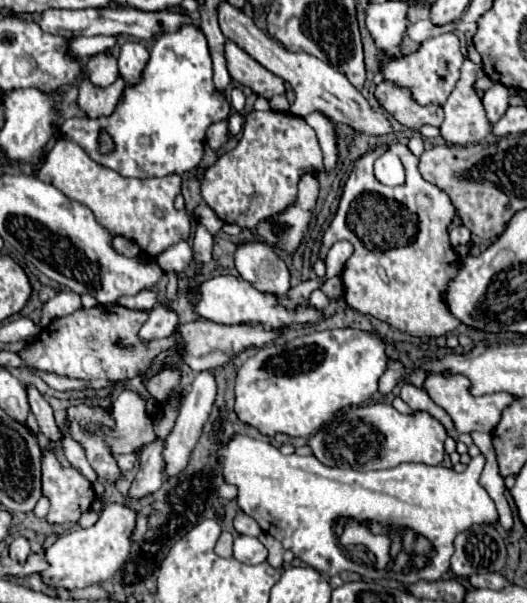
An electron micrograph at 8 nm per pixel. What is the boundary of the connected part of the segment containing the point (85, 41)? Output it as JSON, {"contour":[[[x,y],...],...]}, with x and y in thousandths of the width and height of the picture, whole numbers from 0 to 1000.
{"contour":[[[142,60],[135,66],[127,66],[127,76],[131,83],[150,93],[150,96],[173,96],[188,86],[199,86],[203,80],[211,80],[218,73],[218,63],[214,60]]]}

